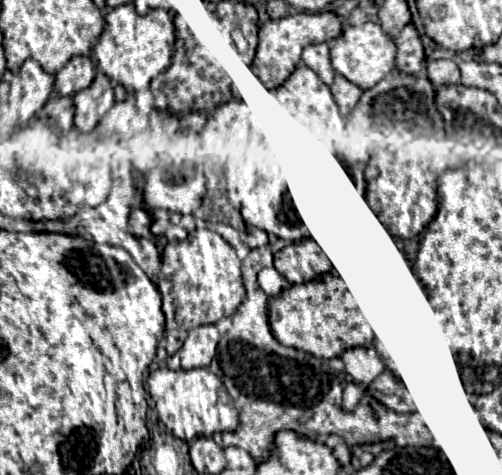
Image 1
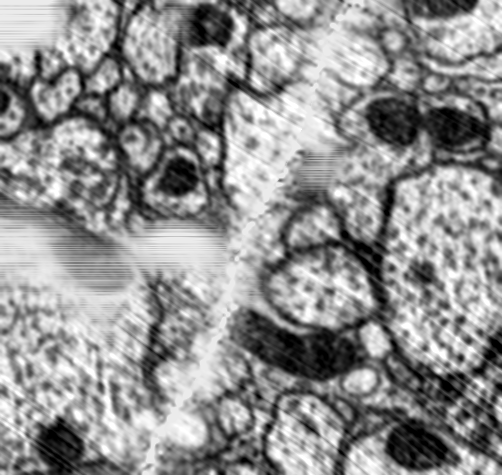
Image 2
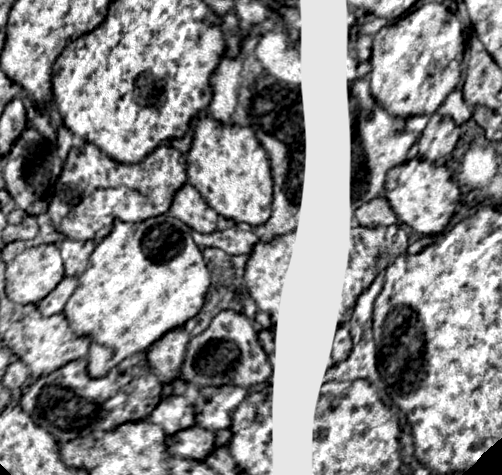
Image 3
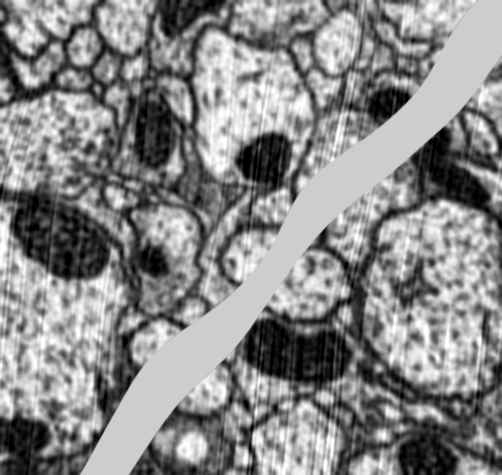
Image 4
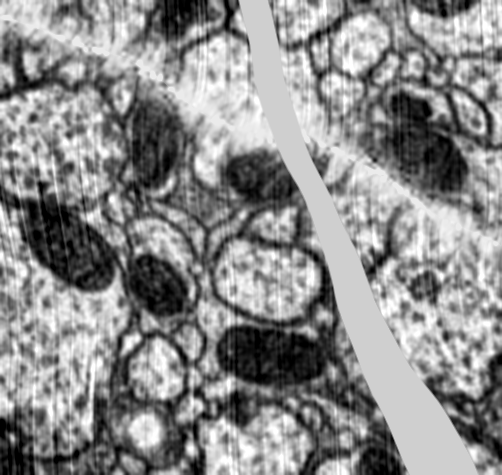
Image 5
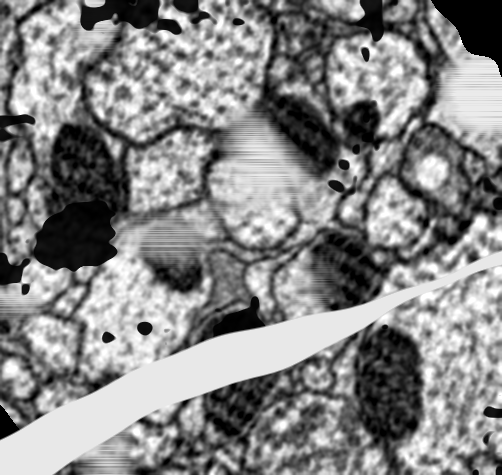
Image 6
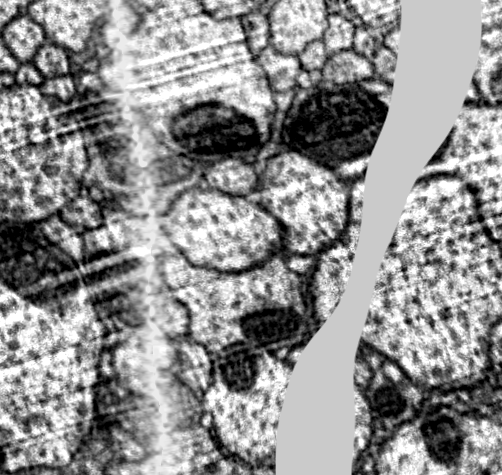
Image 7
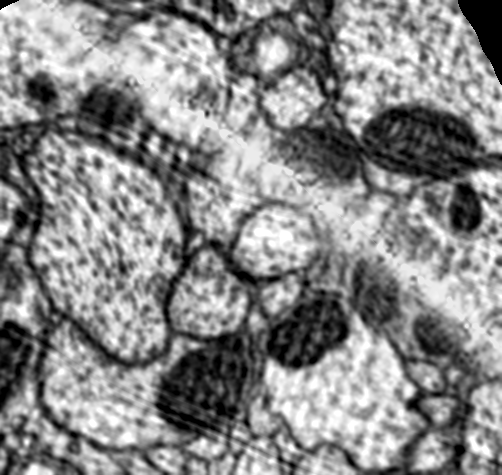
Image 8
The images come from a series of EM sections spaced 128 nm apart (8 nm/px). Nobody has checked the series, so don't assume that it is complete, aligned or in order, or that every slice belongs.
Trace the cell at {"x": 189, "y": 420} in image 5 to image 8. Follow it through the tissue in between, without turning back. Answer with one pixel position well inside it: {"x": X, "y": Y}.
{"x": 242, "y": 107}

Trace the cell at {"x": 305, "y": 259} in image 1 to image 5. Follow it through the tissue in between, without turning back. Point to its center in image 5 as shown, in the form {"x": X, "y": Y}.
{"x": 278, "y": 226}

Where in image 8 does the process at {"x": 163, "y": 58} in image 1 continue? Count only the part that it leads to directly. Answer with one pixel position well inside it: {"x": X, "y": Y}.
{"x": 496, "y": 421}

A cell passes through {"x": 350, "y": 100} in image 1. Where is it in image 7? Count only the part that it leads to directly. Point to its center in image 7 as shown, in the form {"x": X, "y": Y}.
{"x": 281, "y": 70}

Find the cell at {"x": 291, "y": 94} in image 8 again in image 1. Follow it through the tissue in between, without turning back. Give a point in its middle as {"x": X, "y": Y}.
{"x": 187, "y": 404}

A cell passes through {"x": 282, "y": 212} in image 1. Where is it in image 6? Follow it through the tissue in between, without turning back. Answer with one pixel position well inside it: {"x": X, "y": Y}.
{"x": 144, "y": 294}

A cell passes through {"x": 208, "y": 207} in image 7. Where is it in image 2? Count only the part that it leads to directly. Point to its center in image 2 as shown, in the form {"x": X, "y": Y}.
{"x": 330, "y": 290}

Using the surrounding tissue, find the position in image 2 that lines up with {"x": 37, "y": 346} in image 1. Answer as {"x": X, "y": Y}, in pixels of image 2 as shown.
{"x": 30, "y": 338}

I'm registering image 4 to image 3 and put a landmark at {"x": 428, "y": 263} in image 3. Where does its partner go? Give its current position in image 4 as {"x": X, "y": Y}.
{"x": 113, "y": 315}

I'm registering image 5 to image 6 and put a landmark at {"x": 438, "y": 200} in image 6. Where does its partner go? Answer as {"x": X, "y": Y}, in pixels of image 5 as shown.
{"x": 124, "y": 405}

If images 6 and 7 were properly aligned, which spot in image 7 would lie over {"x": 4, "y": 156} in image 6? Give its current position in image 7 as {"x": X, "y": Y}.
{"x": 490, "y": 86}

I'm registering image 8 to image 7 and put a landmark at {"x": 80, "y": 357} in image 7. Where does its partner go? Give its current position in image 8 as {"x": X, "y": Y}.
{"x": 346, "y": 80}

